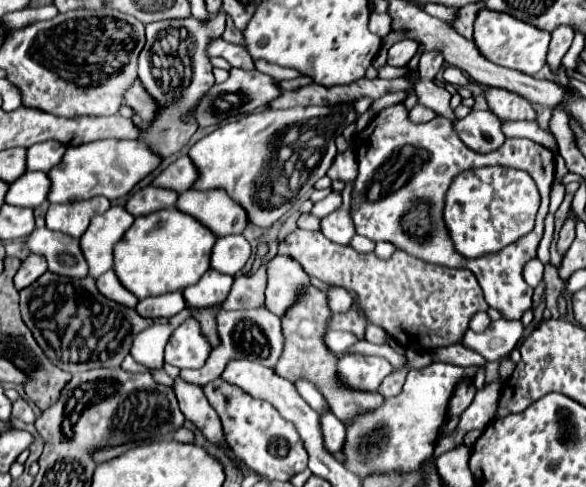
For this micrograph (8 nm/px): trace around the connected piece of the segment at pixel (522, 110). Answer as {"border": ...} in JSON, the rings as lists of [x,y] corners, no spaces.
{"border":[[[485,88],[485,98],[489,110],[501,120],[535,120],[535,110],[531,108],[531,104],[515,92]]]}

